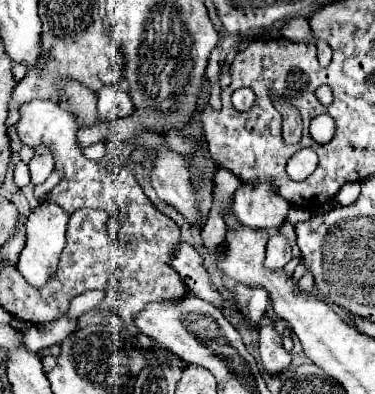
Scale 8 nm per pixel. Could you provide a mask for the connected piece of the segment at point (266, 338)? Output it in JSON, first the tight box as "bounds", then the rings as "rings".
{"bounds":[258,318,292,376],"rings":[[[262,318],[260,322],[260,340],[258,340],[258,350],[260,350],[260,360],[262,368],[266,374],[276,376],[290,368],[292,356],[288,350],[282,346],[282,338],[274,330],[274,324],[268,318]]]}

